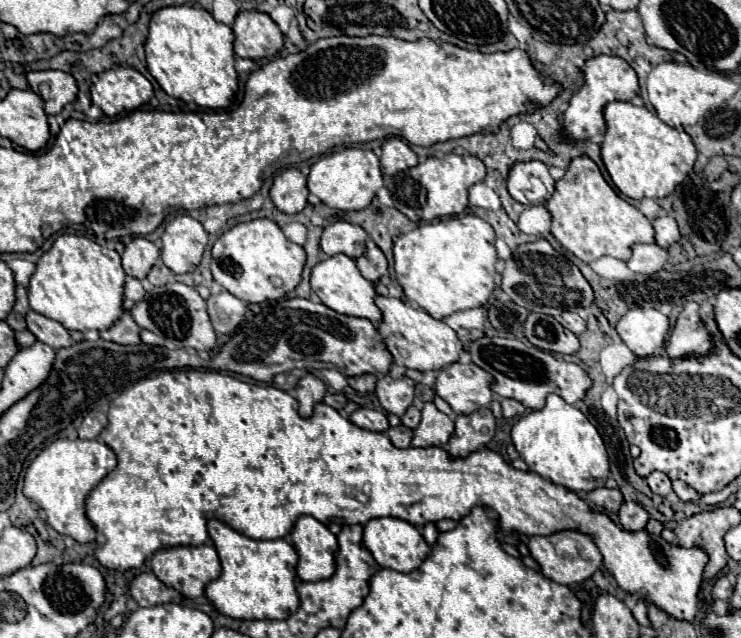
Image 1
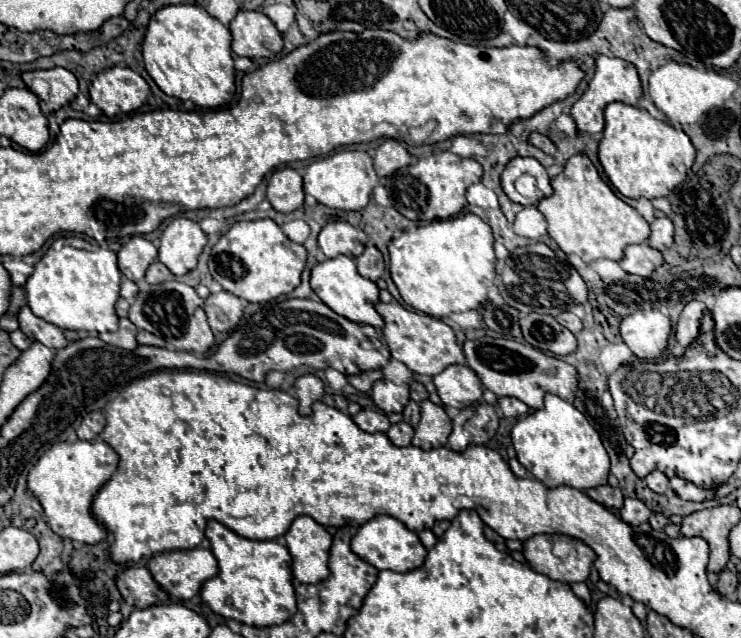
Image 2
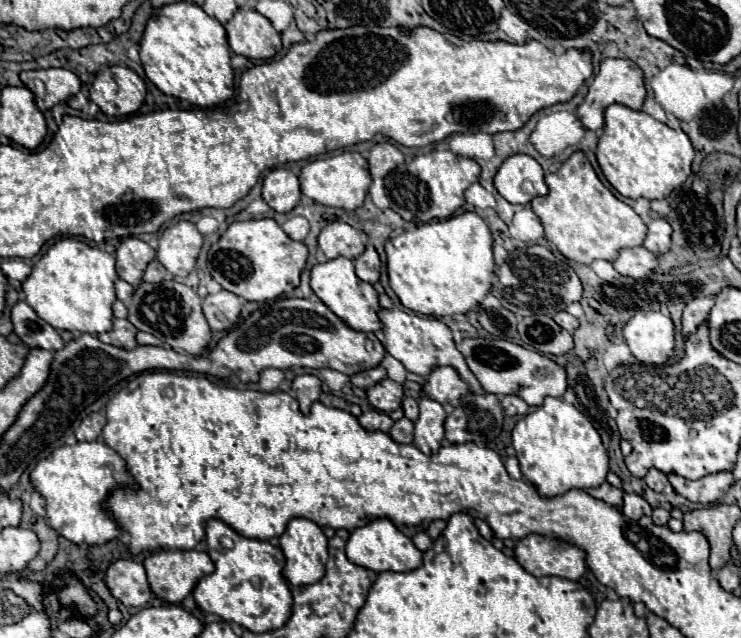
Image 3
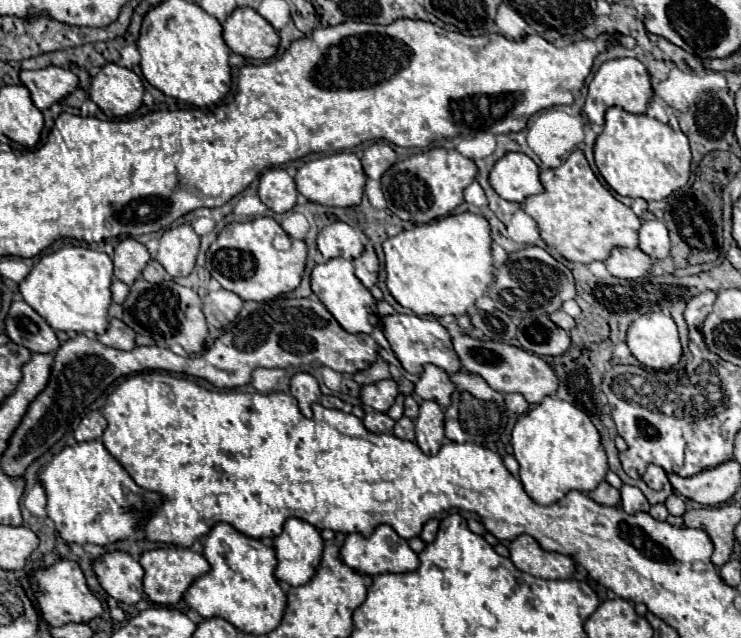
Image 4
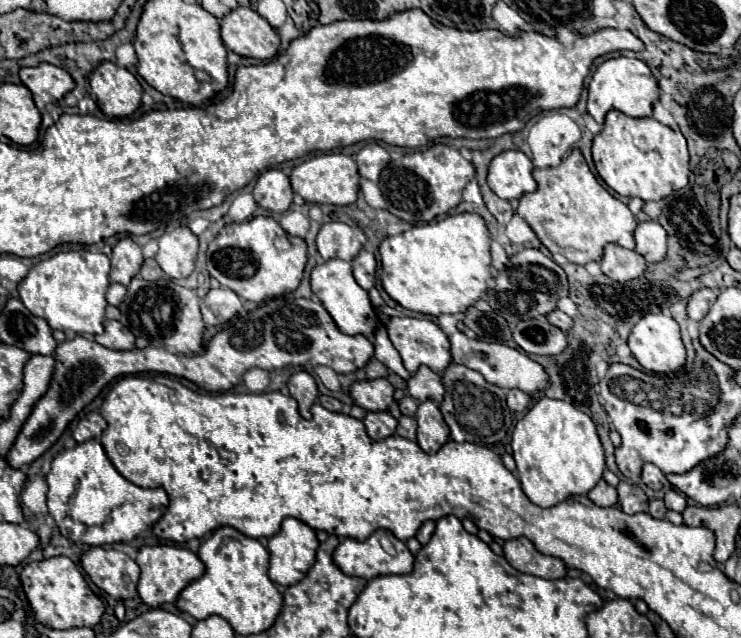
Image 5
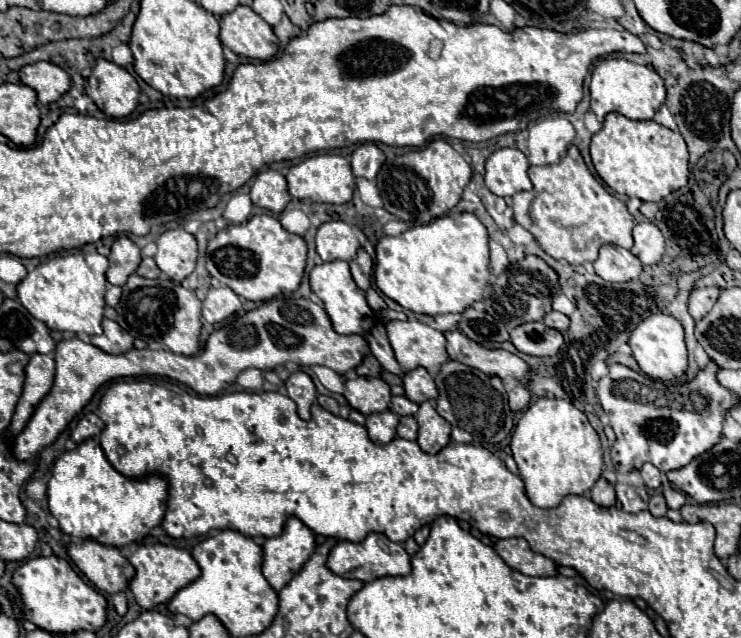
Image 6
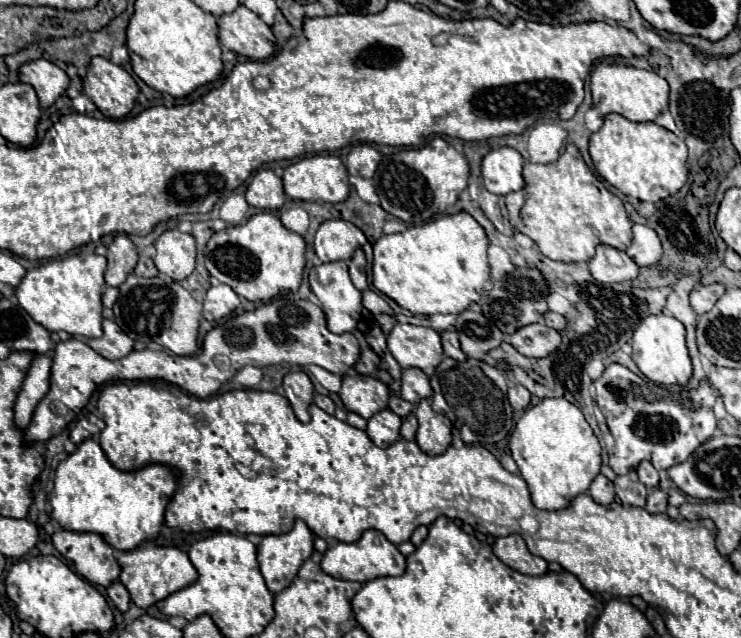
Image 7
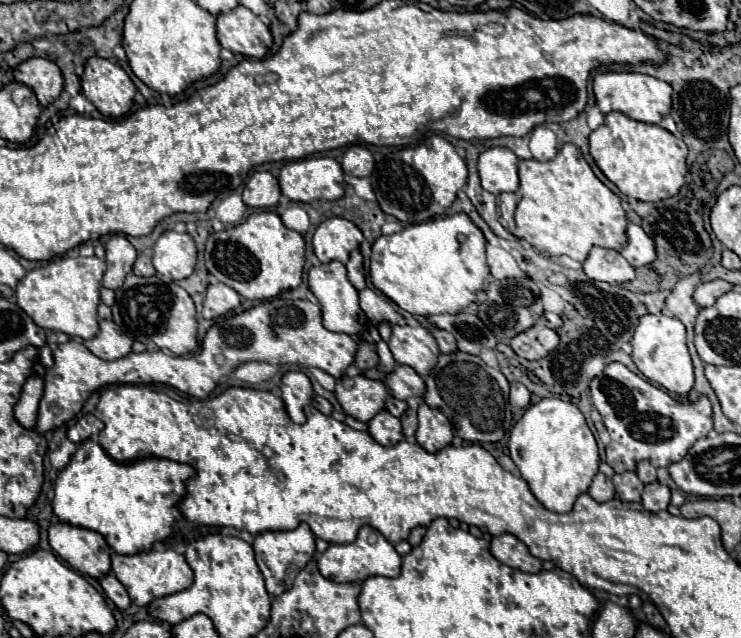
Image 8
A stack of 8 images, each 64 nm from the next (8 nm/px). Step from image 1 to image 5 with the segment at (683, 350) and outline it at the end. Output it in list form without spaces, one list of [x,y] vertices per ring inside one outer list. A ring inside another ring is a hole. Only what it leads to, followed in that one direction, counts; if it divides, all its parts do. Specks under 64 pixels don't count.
[[[712,288],[696,290],[688,300],[688,316],[692,320],[702,320],[714,302],[716,302],[716,290]]]

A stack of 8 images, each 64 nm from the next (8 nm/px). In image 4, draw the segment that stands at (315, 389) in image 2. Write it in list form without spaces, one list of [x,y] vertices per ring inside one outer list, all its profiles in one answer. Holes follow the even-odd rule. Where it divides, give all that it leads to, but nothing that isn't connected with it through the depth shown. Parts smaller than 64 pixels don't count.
[[[298,372],[292,376],[290,380],[290,394],[298,400],[298,406],[300,406],[300,412],[310,418],[312,416],[312,402],[318,400],[320,396],[320,388],[318,388],[318,382],[314,376],[306,374],[306,372]]]

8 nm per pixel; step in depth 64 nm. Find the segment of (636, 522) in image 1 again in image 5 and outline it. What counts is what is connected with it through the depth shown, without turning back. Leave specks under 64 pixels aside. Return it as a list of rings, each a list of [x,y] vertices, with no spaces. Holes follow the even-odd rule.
[[[632,482],[618,484],[618,502],[626,514],[638,514],[648,510],[648,496]]]

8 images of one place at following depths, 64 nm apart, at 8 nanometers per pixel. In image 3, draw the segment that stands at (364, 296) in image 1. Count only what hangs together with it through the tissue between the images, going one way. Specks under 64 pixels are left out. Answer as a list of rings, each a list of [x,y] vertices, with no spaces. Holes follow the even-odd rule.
[[[338,256],[334,260],[328,260],[324,264],[316,264],[311,270],[310,286],[314,294],[320,298],[348,328],[358,330],[358,332],[378,332],[382,328],[380,318],[378,318],[378,294],[372,288],[372,284],[360,280],[354,274],[354,264],[352,260]]]

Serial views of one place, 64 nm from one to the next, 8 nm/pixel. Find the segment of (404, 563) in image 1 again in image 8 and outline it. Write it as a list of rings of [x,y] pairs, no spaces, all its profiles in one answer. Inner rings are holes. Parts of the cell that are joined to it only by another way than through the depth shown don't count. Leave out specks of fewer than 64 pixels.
[[[362,526],[352,544],[330,544],[328,550],[316,558],[320,574],[328,580],[336,580],[338,584],[344,584],[344,582],[360,584],[368,576],[376,576],[376,574],[378,576],[398,576],[400,562],[402,558],[398,556],[394,546],[386,542],[384,536],[378,530],[374,530],[372,526]]]

